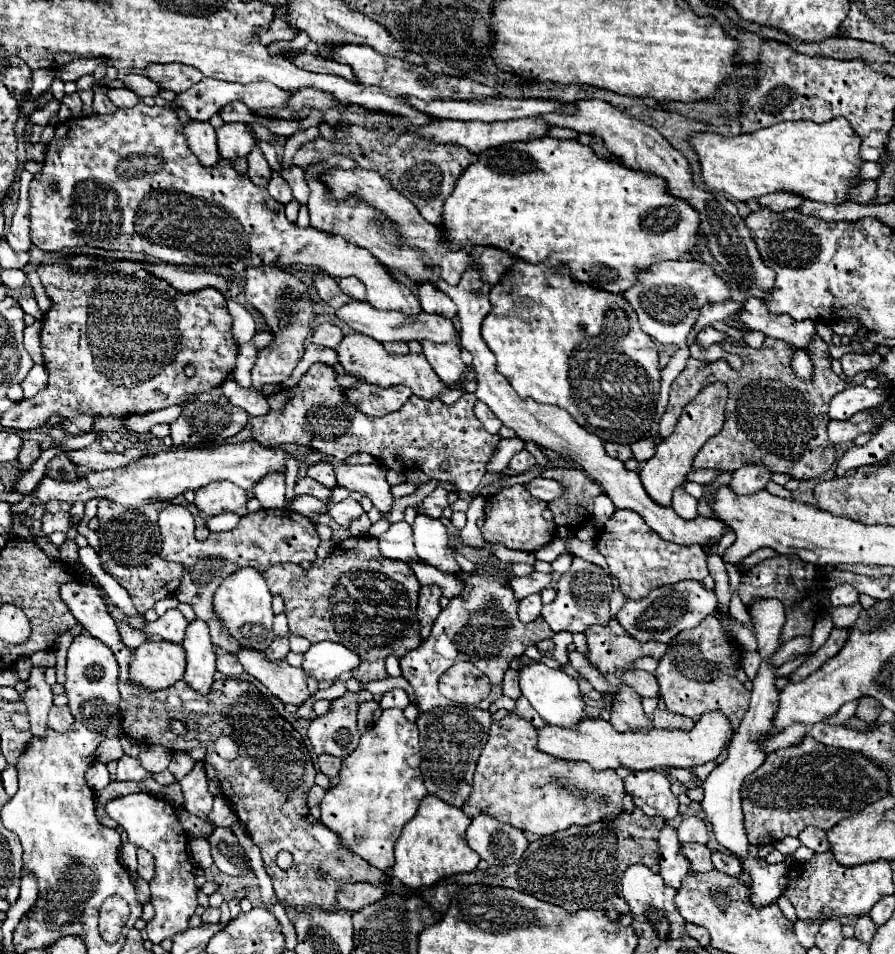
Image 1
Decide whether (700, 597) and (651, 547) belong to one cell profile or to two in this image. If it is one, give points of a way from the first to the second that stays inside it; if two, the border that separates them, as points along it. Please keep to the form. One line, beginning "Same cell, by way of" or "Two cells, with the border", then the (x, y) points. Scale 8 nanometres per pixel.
Two cells, with the border (627, 599), (642, 600), (642, 598), (646, 598), (646, 596), (649, 596), (652, 590), (667, 585), (677, 584), (682, 580), (702, 581)

